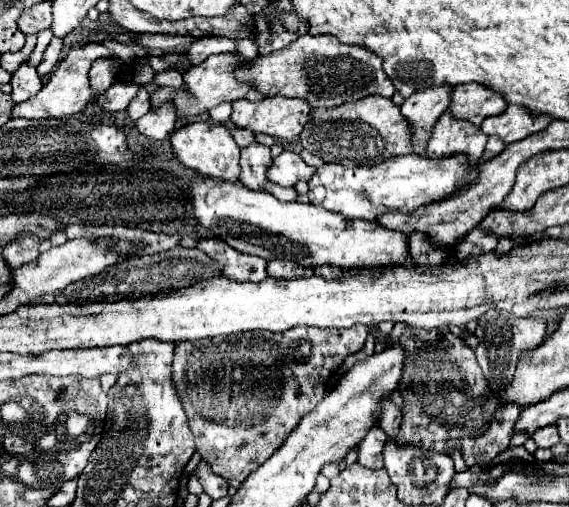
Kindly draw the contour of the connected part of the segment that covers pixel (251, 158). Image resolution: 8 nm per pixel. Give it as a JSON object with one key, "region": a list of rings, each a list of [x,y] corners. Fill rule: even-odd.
{"region":[[[251,143],[241,149],[241,183],[249,189],[265,189],[283,201],[295,201],[298,193],[293,187],[285,188],[269,183],[265,171],[271,165],[271,149],[261,143]]]}

